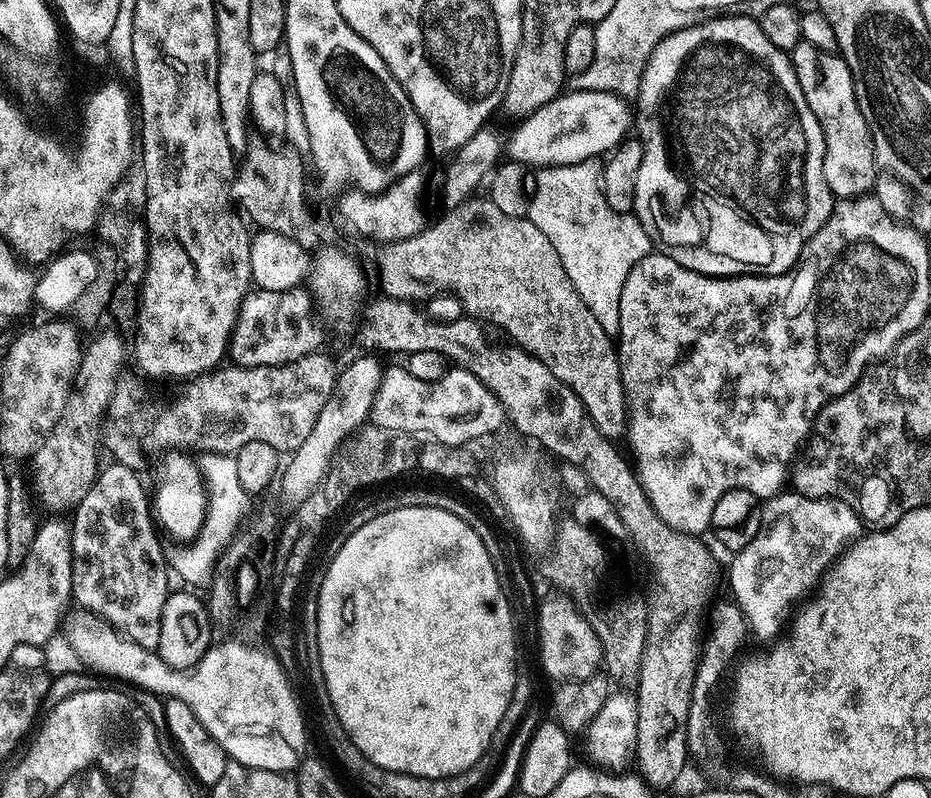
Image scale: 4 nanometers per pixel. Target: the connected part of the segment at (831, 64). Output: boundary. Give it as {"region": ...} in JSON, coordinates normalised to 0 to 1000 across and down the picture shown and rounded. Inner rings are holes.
{"region":[[[863,53],[849,61],[849,74],[857,108],[861,108],[866,133],[870,133],[874,148],[879,148],[879,158],[883,158],[883,218],[887,218],[887,233],[892,233],[895,247],[904,251],[918,251],[922,246],[933,244],[941,233],[943,207],[934,158],[930,158],[930,148],[926,148],[926,138],[917,118],[913,83],[909,83],[905,70],[898,65],[879,63],[879,58]]]}

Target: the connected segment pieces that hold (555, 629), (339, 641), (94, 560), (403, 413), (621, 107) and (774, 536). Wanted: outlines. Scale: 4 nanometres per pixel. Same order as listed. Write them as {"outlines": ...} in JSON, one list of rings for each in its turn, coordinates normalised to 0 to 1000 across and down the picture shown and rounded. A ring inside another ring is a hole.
{"outlines":[[[[596,744],[578,757],[578,798],[580,797],[580,832],[596,855],[628,852],[646,841],[649,821],[642,794],[629,779],[619,758],[605,744]]],[[[454,637],[419,639],[410,648],[397,649],[397,654],[390,657],[387,667],[382,667],[378,672],[378,677],[373,677],[369,688],[363,689],[359,694],[345,727],[344,742],[340,744],[340,820],[344,821],[345,845],[348,851],[349,862],[353,867],[354,880],[358,882],[359,895],[363,900],[363,905],[366,906],[365,914],[375,934],[383,936],[388,945],[398,956],[412,962],[415,966],[456,972],[464,976],[474,976],[476,972],[494,972],[495,969],[509,960],[523,944],[524,936],[527,932],[527,925],[531,924],[531,917],[540,904],[541,896],[545,893],[545,886],[548,885],[549,872],[556,863],[556,855],[554,855],[554,798],[556,798],[556,792],[550,783],[550,767],[545,757],[544,738],[535,732],[532,704],[523,694],[525,683],[522,680],[521,673],[498,647],[496,649],[492,645],[489,640],[480,642],[475,638]]],[[[124,579],[115,581],[104,590],[92,624],[75,647],[77,751],[89,766],[120,783],[129,796],[166,817],[170,799],[174,799],[174,764],[183,746],[183,707],[168,674],[151,593]]],[[[416,460],[410,484],[402,499],[397,523],[401,531],[412,531],[416,538],[427,540],[446,538],[447,540],[465,540],[482,558],[502,558],[515,546],[524,546],[544,531],[544,518],[537,501],[509,469],[498,461],[482,460],[475,474],[466,479],[453,479],[445,474],[437,460]]],[[[610,113],[568,142],[560,153],[550,178],[545,179],[545,194],[568,208],[603,207],[644,198],[663,185],[680,164],[681,140],[676,127],[661,115]]],[[[843,614],[820,628],[814,652],[815,647],[816,663],[813,660],[808,673],[798,678],[799,688],[782,712],[782,732],[799,767],[807,796],[834,797],[841,789],[851,757],[857,756],[872,736],[875,738],[890,713],[924,675],[926,653],[909,629],[870,624],[854,614]]]]}

